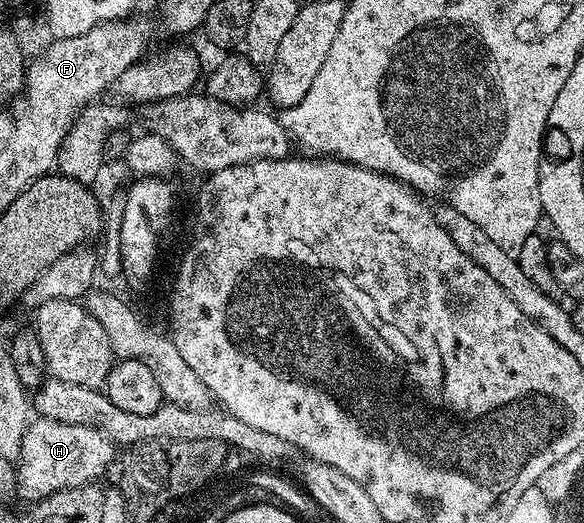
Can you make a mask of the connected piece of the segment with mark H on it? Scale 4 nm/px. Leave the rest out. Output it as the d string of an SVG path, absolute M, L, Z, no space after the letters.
M35 419L24 434L20 459L16 464L18 496L37 502L65 488L84 486L85 480L109 470L106 464L115 460L114 451L114 441L92 426L68 426L55 420Z

